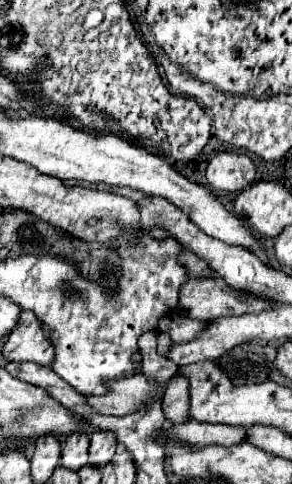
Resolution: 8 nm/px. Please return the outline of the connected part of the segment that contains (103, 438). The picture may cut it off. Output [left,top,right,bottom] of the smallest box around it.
[90,430,116,468]

